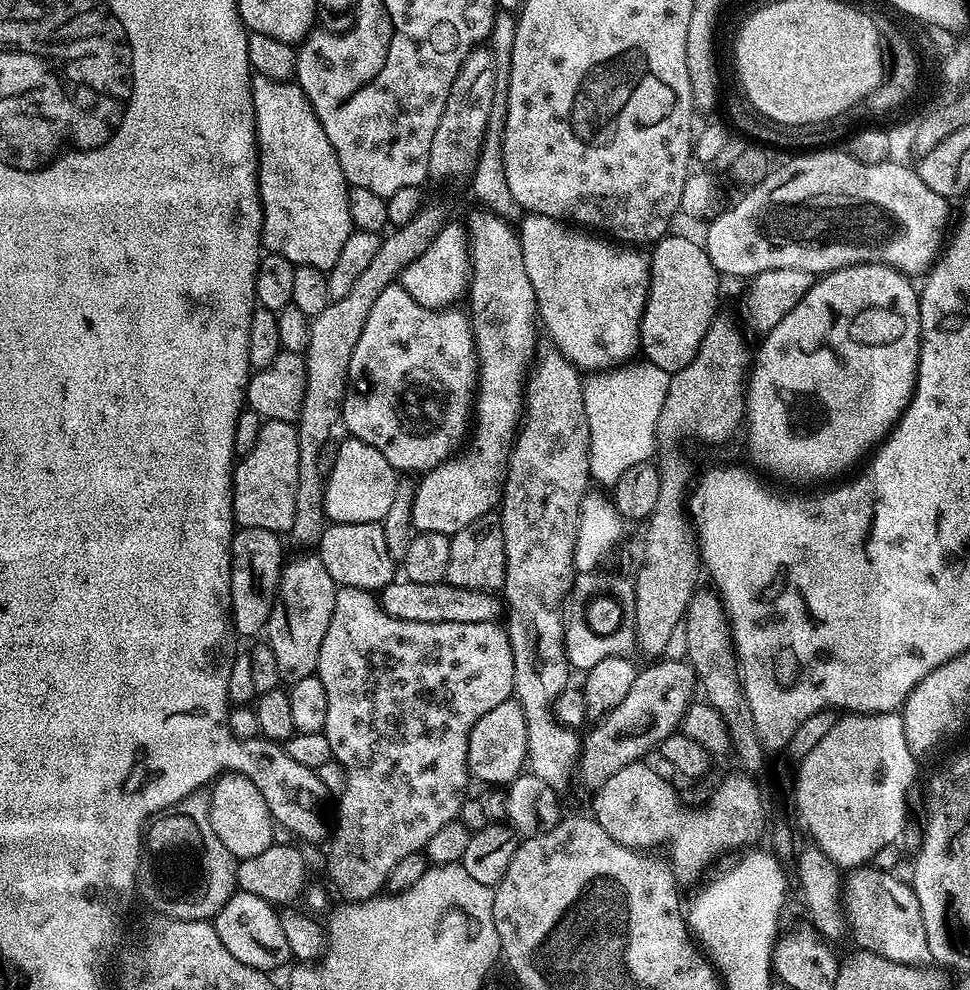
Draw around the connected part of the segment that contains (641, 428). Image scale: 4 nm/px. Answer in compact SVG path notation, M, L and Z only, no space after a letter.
M629 362L621 365L618 368L612 368L603 372L592 374L583 381L584 385L584 405L586 406L586 422L590 426L590 476L591 479L605 484L605 487L612 487L616 484L618 478L628 467L635 466L637 462L646 462L652 460L654 453L656 452L656 426L658 424L658 418L662 414L662 402L666 402L666 390L670 390L670 373L666 370L662 370L658 366L647 362Z

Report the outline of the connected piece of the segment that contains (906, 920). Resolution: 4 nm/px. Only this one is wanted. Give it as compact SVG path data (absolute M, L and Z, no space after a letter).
M875 866L853 868L842 884L842 915L847 931L856 939L857 949L873 952L882 958L890 958L896 964L924 966L932 960L930 946L926 946L926 926L922 926L922 910L907 879L899 880L896 874L884 872Z

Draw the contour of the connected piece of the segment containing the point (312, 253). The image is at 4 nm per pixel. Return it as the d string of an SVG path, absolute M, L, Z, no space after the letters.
M253 75L252 97L254 98L254 114L256 118L260 205L264 211L264 225L262 226L262 234L260 235L263 247L268 252L273 252L282 258L286 258L294 265L305 264L306 266L314 266L318 270L327 273L334 266L334 262L338 262L338 254L342 251L342 246L346 243L346 238L350 238L350 234L354 231L352 219L350 218L350 202L348 201L348 189L350 185L348 179L342 174L342 166L338 162L338 154L334 154L334 146L330 146L330 138L326 138L326 130L322 130L322 122L318 120L318 114L314 110L314 106L310 106L310 102L299 84L287 80L274 82L270 78Z

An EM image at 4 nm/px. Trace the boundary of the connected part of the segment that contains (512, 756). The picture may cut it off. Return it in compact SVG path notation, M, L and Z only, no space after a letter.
M513 698L494 706L482 714L470 730L468 743L468 771L484 783L484 786L507 786L513 784L525 771L528 763L528 735L526 714L519 700Z

